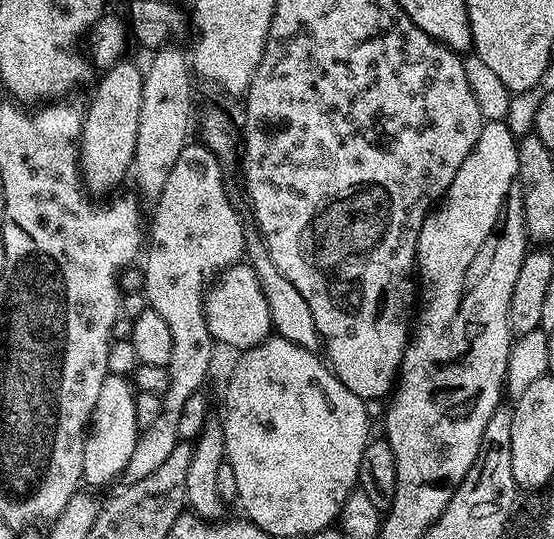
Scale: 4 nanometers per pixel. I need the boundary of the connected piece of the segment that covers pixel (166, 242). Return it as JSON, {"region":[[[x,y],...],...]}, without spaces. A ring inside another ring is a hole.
{"region":[[[191,141],[181,149],[180,156],[174,162],[165,180],[164,188],[158,199],[154,200],[155,216],[149,219],[149,246],[141,266],[141,294],[147,298],[146,306],[161,315],[162,320],[169,325],[172,333],[172,357],[166,369],[171,375],[171,381],[166,392],[161,396],[163,412],[153,425],[142,428],[137,445],[133,449],[133,457],[125,472],[128,484],[141,481],[154,470],[160,468],[169,458],[169,453],[180,443],[177,433],[177,417],[181,409],[185,409],[185,401],[193,397],[193,393],[203,391],[203,382],[211,371],[211,358],[215,355],[217,344],[211,338],[207,315],[203,311],[205,296],[209,288],[224,272],[230,270],[235,263],[244,258],[247,249],[248,232],[243,231],[243,219],[235,212],[231,199],[227,196],[227,187],[223,184],[223,167],[218,155],[204,147],[202,142]]]}

